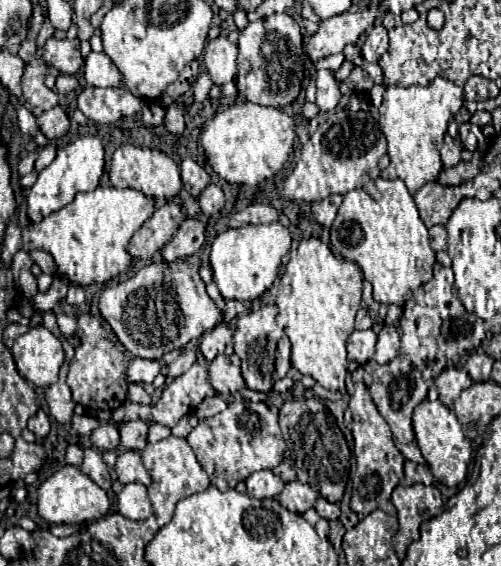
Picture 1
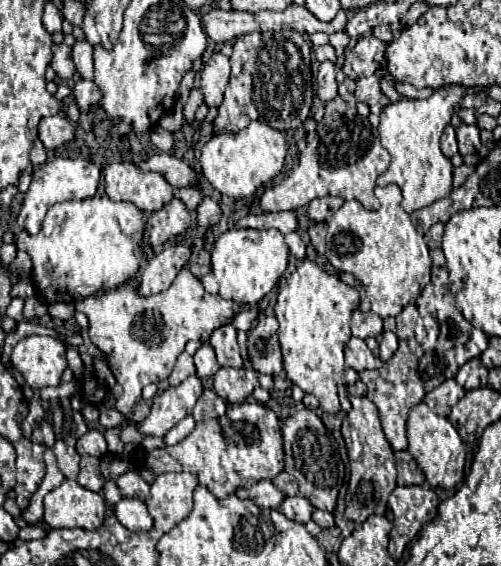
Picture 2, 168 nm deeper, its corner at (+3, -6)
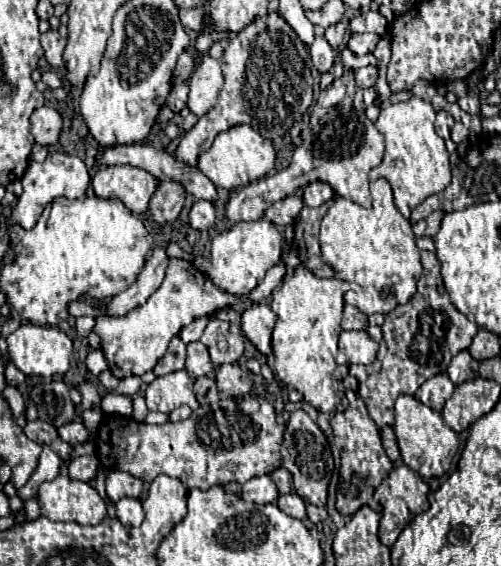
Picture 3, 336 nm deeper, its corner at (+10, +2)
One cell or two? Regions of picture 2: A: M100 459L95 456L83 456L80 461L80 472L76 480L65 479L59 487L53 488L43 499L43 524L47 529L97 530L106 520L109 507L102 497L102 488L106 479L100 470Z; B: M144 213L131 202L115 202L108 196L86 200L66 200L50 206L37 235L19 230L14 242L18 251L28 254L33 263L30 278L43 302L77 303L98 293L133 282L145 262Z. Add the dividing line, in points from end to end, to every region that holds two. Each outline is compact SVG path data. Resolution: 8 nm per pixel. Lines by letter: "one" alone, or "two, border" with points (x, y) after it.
A: two, border (75, 480), (84, 487), (101, 493)
B: one

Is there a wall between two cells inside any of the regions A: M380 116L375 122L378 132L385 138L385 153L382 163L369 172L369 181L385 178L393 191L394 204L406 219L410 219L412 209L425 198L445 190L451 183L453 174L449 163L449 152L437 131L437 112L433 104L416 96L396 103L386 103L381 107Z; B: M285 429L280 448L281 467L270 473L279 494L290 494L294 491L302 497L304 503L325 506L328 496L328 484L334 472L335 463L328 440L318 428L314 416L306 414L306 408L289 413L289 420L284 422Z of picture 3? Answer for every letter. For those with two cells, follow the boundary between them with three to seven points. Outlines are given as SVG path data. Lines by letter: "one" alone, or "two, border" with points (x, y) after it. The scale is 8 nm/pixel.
A: one
B: two, border (281, 467), (283, 466), (291, 474), (294, 489)

